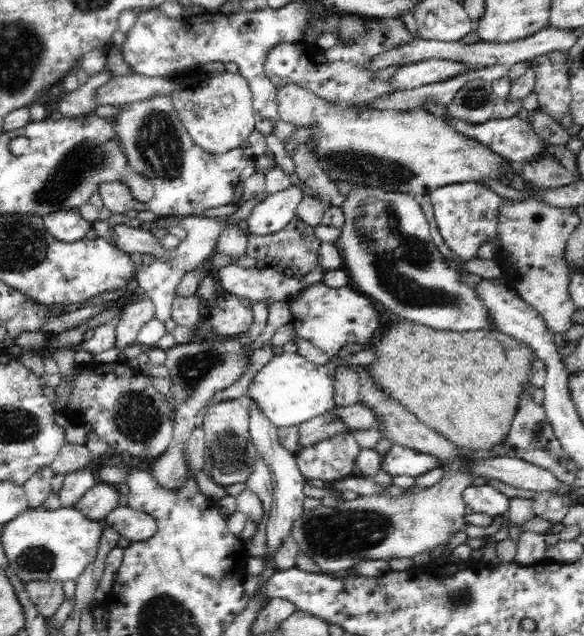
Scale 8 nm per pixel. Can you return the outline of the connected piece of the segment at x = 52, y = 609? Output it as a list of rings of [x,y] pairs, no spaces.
[[[34,580],[25,583],[25,590],[38,613],[45,618],[54,615],[64,601],[63,582]]]

